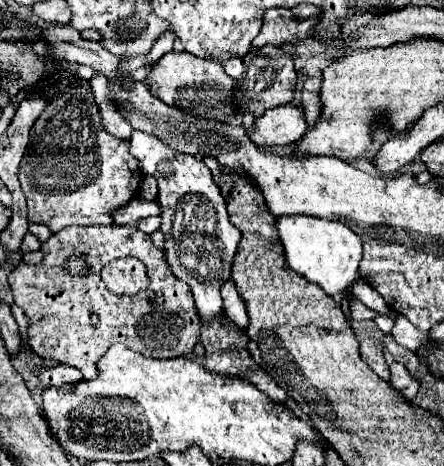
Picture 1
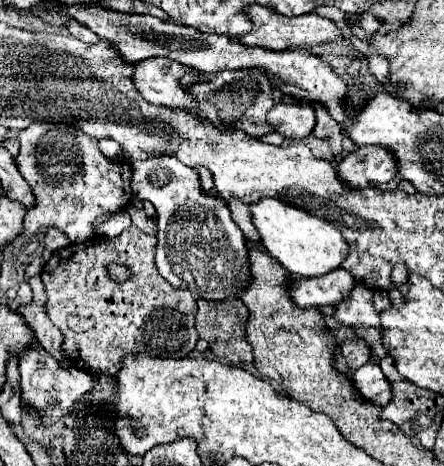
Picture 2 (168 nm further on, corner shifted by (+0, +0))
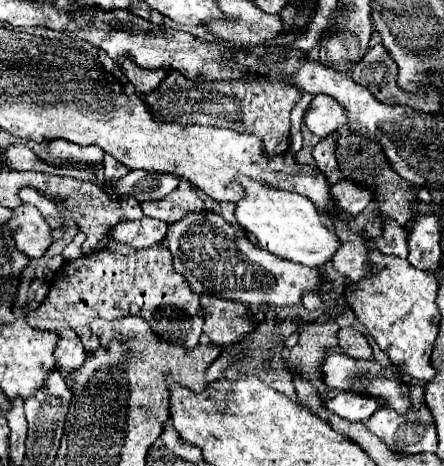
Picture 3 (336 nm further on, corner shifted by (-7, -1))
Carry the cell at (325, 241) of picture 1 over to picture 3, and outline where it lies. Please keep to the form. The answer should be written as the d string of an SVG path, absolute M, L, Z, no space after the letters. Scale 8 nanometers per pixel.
M254 180L240 182L246 186L246 196L236 204L234 216L238 224L258 240L260 248L308 268L324 266L340 250L340 238L324 226L320 212L308 198L278 188L268 188L268 184L256 184Z

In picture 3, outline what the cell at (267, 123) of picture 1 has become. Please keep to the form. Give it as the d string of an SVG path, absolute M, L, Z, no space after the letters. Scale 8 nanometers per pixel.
M314 96L304 114L304 124L312 134L324 138L336 132L338 128L346 126L344 110L330 96Z

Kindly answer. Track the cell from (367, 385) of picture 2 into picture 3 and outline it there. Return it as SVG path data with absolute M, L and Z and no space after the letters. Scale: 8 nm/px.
M338 392L326 402L328 410L350 422L366 422L380 406L380 400L370 394L358 392Z

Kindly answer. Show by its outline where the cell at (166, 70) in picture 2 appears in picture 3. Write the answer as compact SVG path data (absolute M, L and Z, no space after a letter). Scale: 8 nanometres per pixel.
M124 60L122 62L122 72L126 74L126 78L134 84L136 92L140 94L148 94L152 90L156 90L160 86L160 82L168 76L168 70L144 70L136 64L132 64L132 60Z

